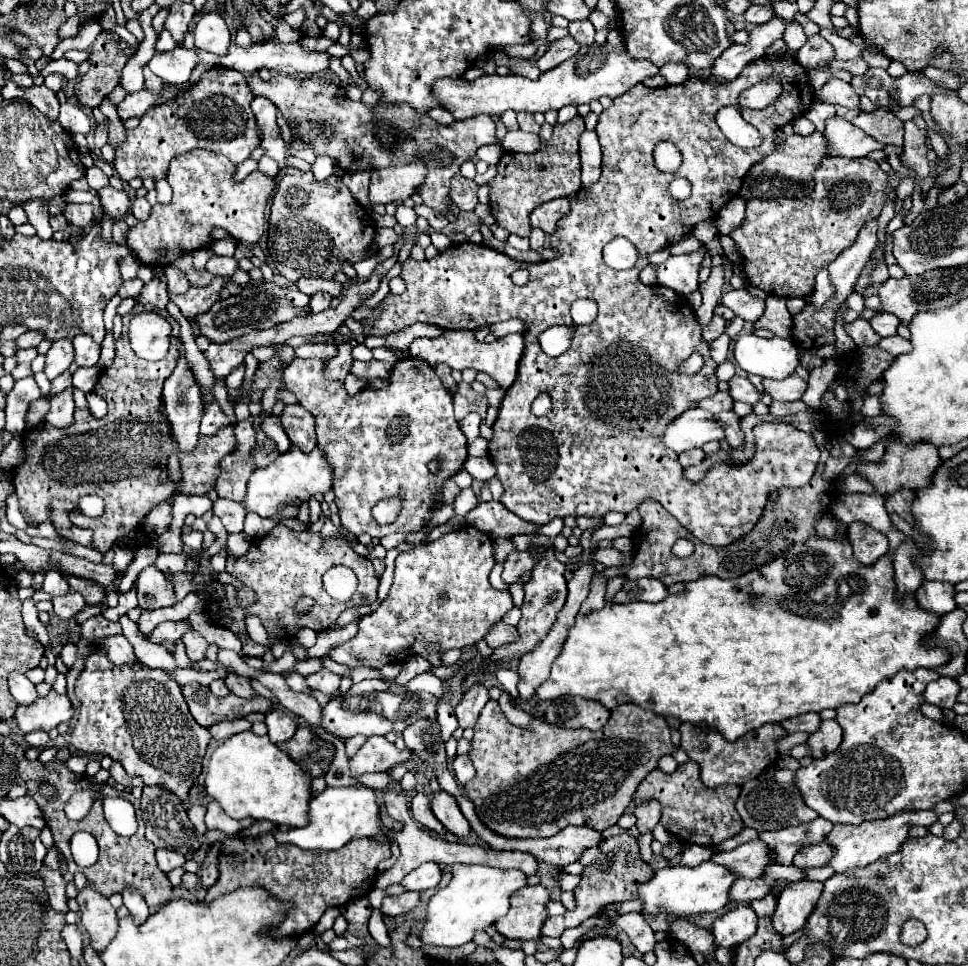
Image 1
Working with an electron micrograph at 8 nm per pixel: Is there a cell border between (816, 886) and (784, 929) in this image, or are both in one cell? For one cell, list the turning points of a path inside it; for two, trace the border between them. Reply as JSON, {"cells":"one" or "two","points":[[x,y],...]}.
{"cells":"one","points":[[796,908]]}

